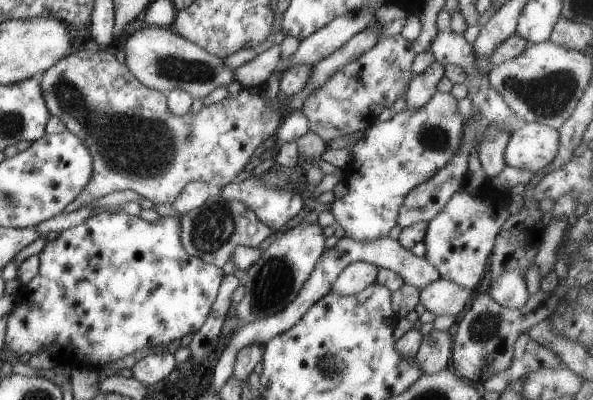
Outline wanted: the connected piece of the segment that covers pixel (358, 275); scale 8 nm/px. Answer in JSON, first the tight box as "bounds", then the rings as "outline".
{"bounds":[330,261,379,295],"outline":[[[364,261],[351,262],[340,271],[330,291],[336,291],[341,295],[356,294],[372,284],[378,271],[379,268],[376,265]]]}

